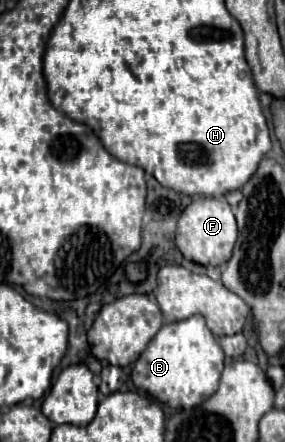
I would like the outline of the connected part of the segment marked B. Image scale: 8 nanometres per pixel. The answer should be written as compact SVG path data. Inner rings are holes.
M192 315L190 319L178 323L166 323L158 331L158 335L138 357L132 369L132 381L138 389L144 389L164 405L170 405L174 409L192 409L216 391L222 369L224 353L216 337L206 327L202 315Z

